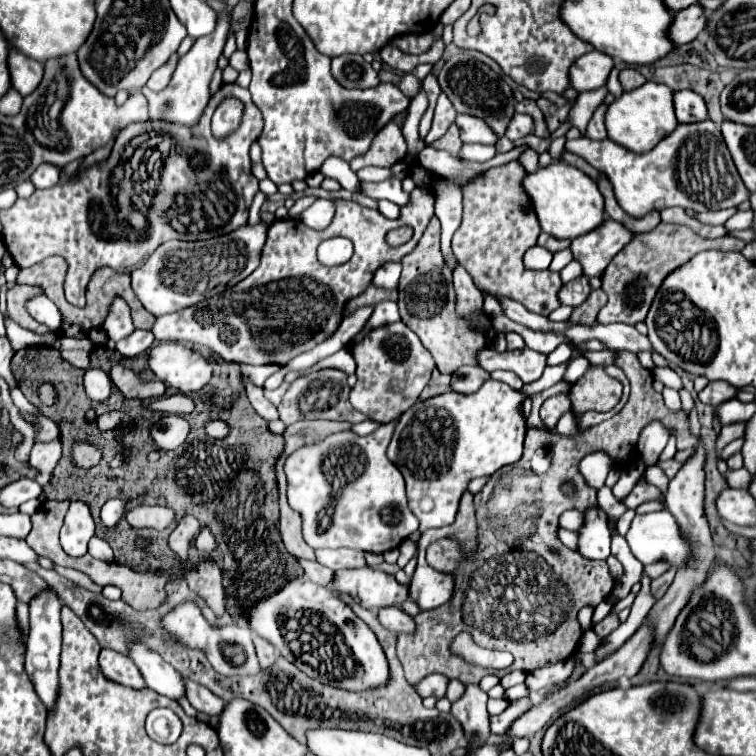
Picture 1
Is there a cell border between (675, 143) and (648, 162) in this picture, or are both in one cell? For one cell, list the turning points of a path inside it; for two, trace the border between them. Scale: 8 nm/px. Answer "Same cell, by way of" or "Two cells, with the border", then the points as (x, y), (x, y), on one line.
Same cell, by way of (663, 150)

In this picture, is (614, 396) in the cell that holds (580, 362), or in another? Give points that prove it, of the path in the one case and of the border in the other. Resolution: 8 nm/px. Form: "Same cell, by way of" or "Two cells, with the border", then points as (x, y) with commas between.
Two cells, with the border (571, 385), (575, 384), (585, 373), (588, 373), (592, 365)

